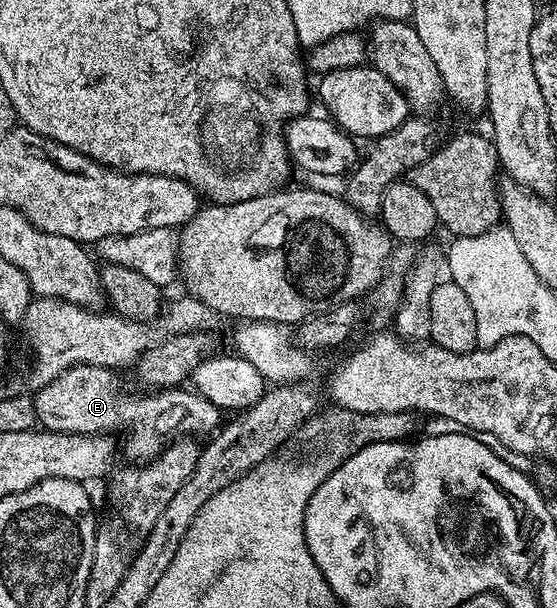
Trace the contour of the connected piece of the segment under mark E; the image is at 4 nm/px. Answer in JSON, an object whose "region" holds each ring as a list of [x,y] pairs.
{"region":[[[87,364],[71,366],[65,373],[59,374],[54,381],[48,382],[47,386],[32,393],[37,424],[47,432],[73,433],[79,436],[117,434],[117,431],[121,431],[125,435],[125,456],[129,459],[126,461],[134,465],[154,460],[164,450],[165,445],[180,433],[177,432],[180,428],[185,431],[182,433],[186,437],[201,438],[204,432],[216,433],[223,424],[222,409],[216,408],[214,404],[207,402],[207,398],[203,398],[188,387],[178,386],[150,392],[141,390],[141,393],[121,392],[121,384],[113,376],[116,376],[114,369],[103,366]]]}

